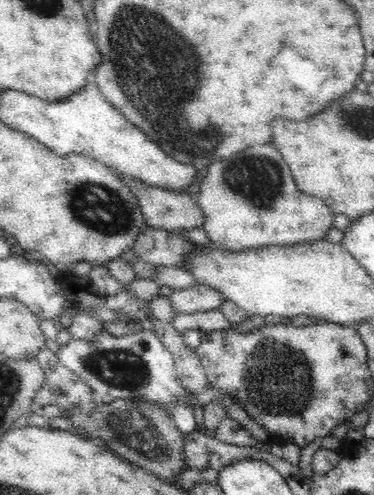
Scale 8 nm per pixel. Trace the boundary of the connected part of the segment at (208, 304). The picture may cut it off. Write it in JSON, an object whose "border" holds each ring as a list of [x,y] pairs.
{"border":[[[196,285],[186,290],[174,290],[169,296],[176,312],[192,314],[219,309],[226,302],[225,295],[214,286]]]}

